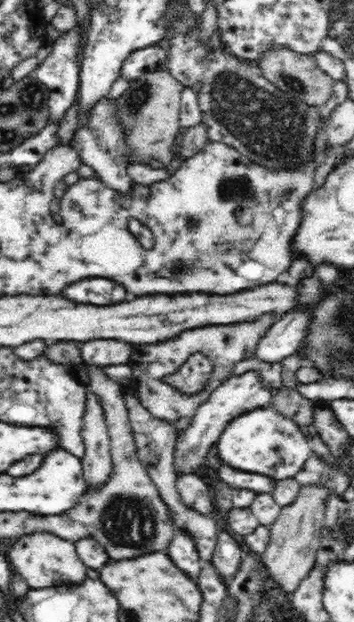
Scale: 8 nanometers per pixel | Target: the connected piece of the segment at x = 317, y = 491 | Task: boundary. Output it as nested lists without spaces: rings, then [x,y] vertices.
[[[311,485],[302,488],[293,504],[282,507],[275,524],[269,526],[270,541],[258,558],[263,562],[269,578],[278,584],[284,594],[291,595],[311,572],[320,548],[320,528],[324,524],[324,500],[332,495],[325,486]]]

